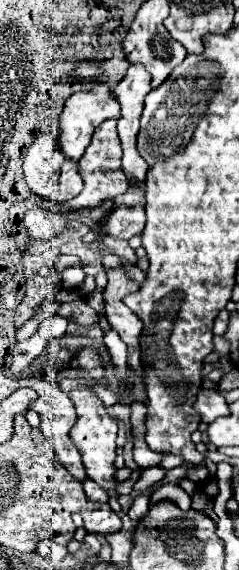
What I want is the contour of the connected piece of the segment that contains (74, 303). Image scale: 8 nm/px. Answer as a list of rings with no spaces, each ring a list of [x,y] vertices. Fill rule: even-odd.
[[[64,289],[64,291],[58,293],[56,297],[64,301],[62,307],[60,307],[60,311],[58,311],[58,315],[62,315],[62,317],[66,317],[66,319],[70,319],[70,321],[76,321],[78,325],[98,323],[96,311],[94,311],[86,301],[80,301],[80,299],[84,299],[86,295],[82,295],[82,293],[74,295],[74,291]],[[68,307],[70,307],[70,309],[68,309]]]

